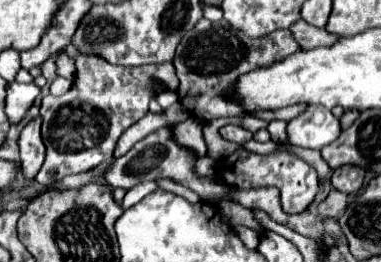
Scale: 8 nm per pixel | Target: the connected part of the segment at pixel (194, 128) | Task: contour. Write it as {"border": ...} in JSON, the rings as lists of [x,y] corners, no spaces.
{"border":[[[190,116],[180,124],[171,125],[170,128],[174,132],[174,138],[178,140],[178,144],[194,150],[198,156],[204,156],[206,144],[204,144],[204,138],[202,138],[202,126],[204,126],[204,122]]]}

